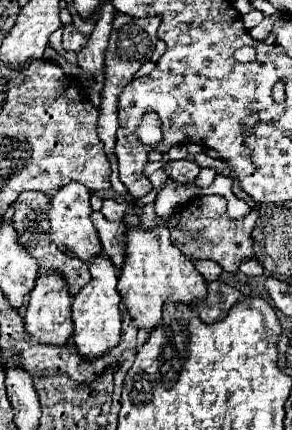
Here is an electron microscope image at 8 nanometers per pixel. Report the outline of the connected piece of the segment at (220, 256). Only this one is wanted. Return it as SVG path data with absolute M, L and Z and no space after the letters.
M201 196L177 206L165 222L171 232L171 242L189 260L213 260L227 272L237 272L243 260L255 258L253 252L253 226L259 218L259 210L253 208L245 218L231 220L227 214L227 200L223 196Z

